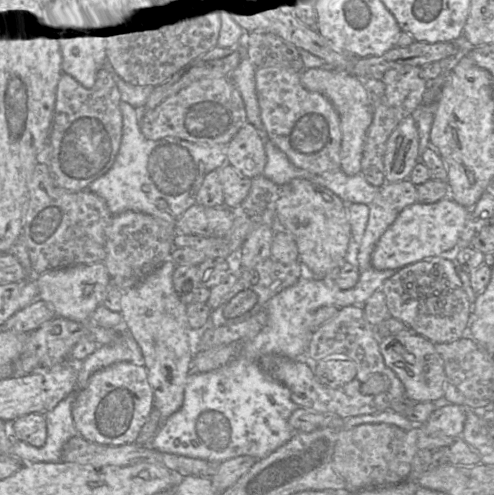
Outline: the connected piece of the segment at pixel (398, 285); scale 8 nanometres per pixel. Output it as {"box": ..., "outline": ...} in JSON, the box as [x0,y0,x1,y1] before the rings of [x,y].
{"box":[382,256,471,344],"outline":[[[435,256],[407,265],[384,282],[382,291],[390,315],[434,344],[454,342],[468,329],[471,305],[453,261]]]}

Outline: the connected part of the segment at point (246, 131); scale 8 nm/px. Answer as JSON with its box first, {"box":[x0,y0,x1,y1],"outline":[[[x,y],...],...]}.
{"box":[225,122,267,179],"outline":[[[246,122],[225,147],[226,163],[237,172],[249,179],[263,174],[267,162],[263,134],[254,125]]]}

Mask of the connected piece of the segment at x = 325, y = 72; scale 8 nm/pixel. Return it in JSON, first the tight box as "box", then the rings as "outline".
{"box":[300,65,373,176],"outline":[[[326,65],[317,68],[304,68],[300,72],[300,81],[304,88],[321,93],[335,108],[340,118],[341,128],[341,169],[348,176],[361,172],[361,160],[366,131],[373,117],[373,105],[369,100],[363,79],[351,73],[339,71]]]}

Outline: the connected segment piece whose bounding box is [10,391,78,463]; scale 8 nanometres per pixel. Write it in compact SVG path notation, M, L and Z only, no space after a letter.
M77 392L70 393L52 410L44 414L47 424L46 442L41 447L17 440L11 446L10 455L16 456L24 463L59 462L67 441L78 435L72 417L72 405Z

